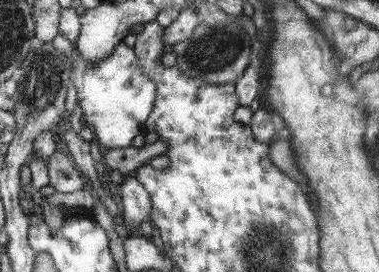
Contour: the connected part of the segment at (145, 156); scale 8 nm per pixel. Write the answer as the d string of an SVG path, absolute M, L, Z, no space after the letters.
M157 140L153 145L144 145L142 148L111 148L103 158L103 164L108 170L119 171L125 175L139 169L157 156L166 155L167 146Z

